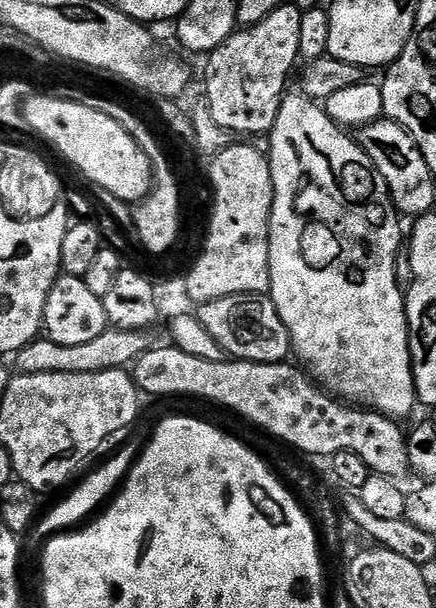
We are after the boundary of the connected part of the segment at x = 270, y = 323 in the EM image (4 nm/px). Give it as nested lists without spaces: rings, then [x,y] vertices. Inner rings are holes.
[[[228,295],[224,299],[216,299],[197,306],[196,315],[200,323],[204,323],[208,335],[212,335],[216,343],[220,343],[227,358],[236,361],[276,363],[285,362],[291,356],[290,332],[288,327],[284,327],[284,319],[280,319],[280,311],[276,311],[274,301],[268,295]]]

